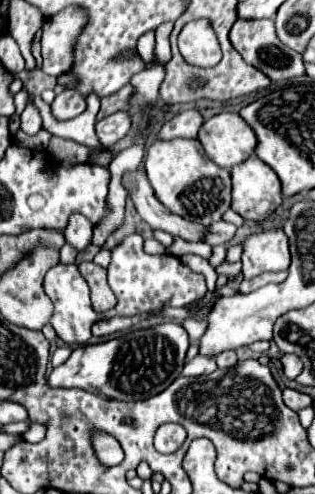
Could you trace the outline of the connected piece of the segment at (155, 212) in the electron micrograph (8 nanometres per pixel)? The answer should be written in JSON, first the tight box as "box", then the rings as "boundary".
{"box":[123,169,203,241],"boundary":[[[141,169],[127,171],[123,175],[123,185],[125,185],[127,195],[131,197],[137,213],[141,215],[141,219],[145,223],[149,223],[153,229],[161,229],[171,235],[179,235],[187,241],[201,241],[199,235],[201,235],[203,225],[191,223],[191,221],[167,211],[153,195],[153,189],[147,181],[145,171],[141,171]]]}

